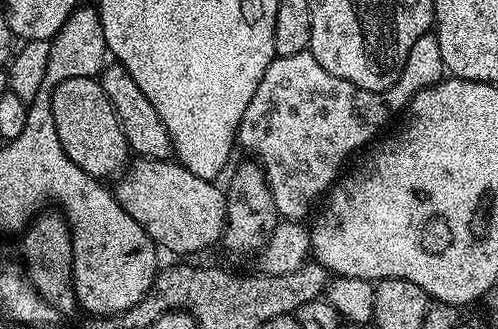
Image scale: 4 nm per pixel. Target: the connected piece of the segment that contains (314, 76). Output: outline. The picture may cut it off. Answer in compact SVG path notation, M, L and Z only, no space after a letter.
M432 33L414 41L414 49L410 49L398 81L394 81L394 85L390 85L390 89L385 91L367 91L350 81L342 81L342 77L334 77L334 73L326 73L326 69L322 69L322 65L314 61L309 50L293 56L277 55L266 69L262 81L258 81L258 89L254 89L250 105L246 105L246 113L240 122L239 146L244 146L252 154L249 156L264 170L276 212L288 221L303 220L308 206L319 195L320 198L327 196L332 184L340 178L345 170L344 162L356 150L359 152L367 148L381 134L379 131L399 111L401 114L423 87L432 87L445 75L442 48L438 46L435 34Z

